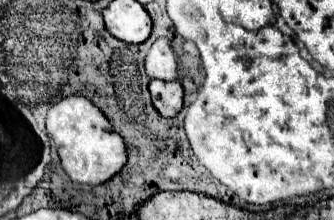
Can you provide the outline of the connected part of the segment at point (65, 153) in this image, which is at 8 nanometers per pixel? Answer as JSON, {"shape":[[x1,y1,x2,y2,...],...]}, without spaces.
{"shape":[[72,94,72,98,62,98,48,110,46,128,58,146,60,164,72,182,98,186,124,168,128,158,124,140,116,134,116,130,112,130,112,124,92,100,78,94]]}

